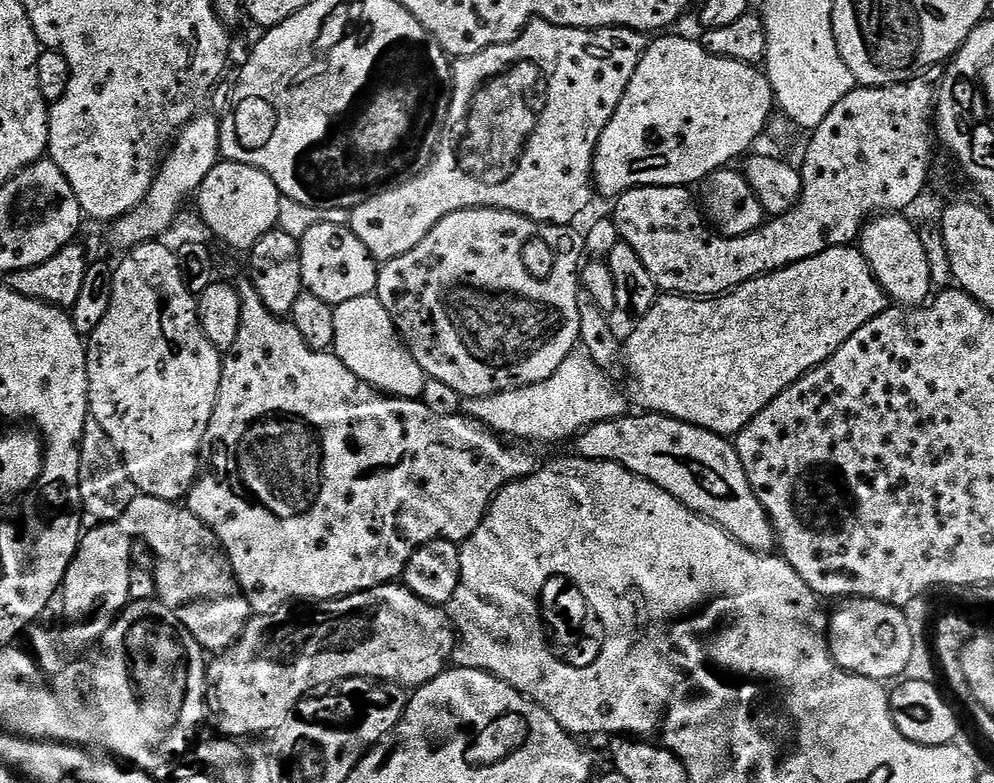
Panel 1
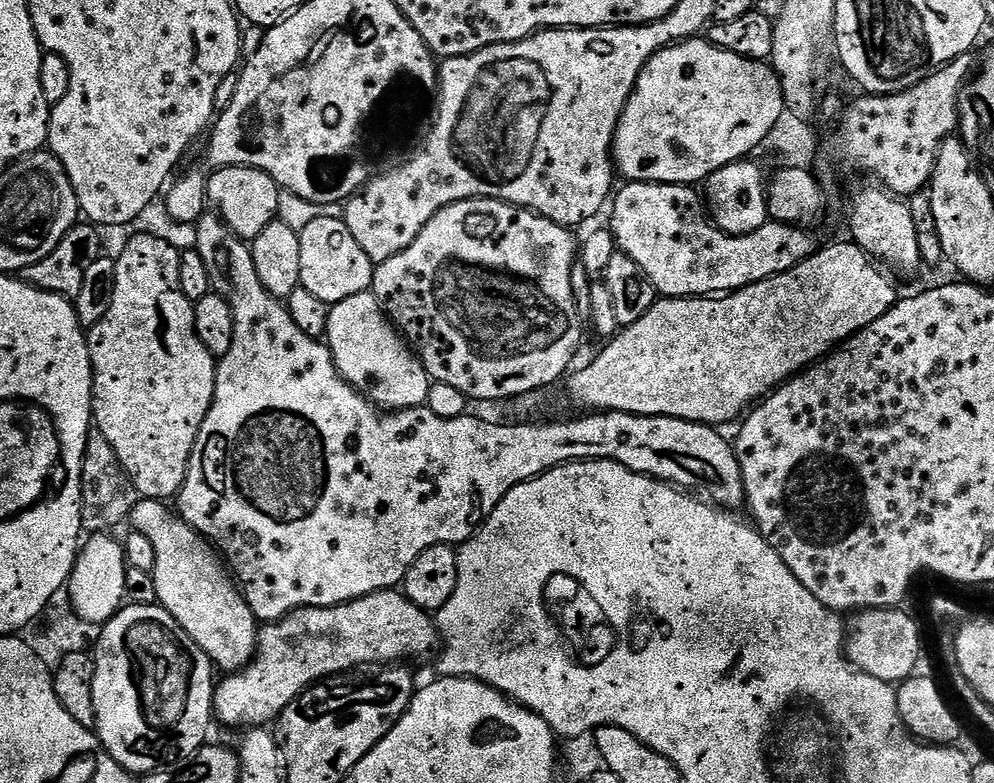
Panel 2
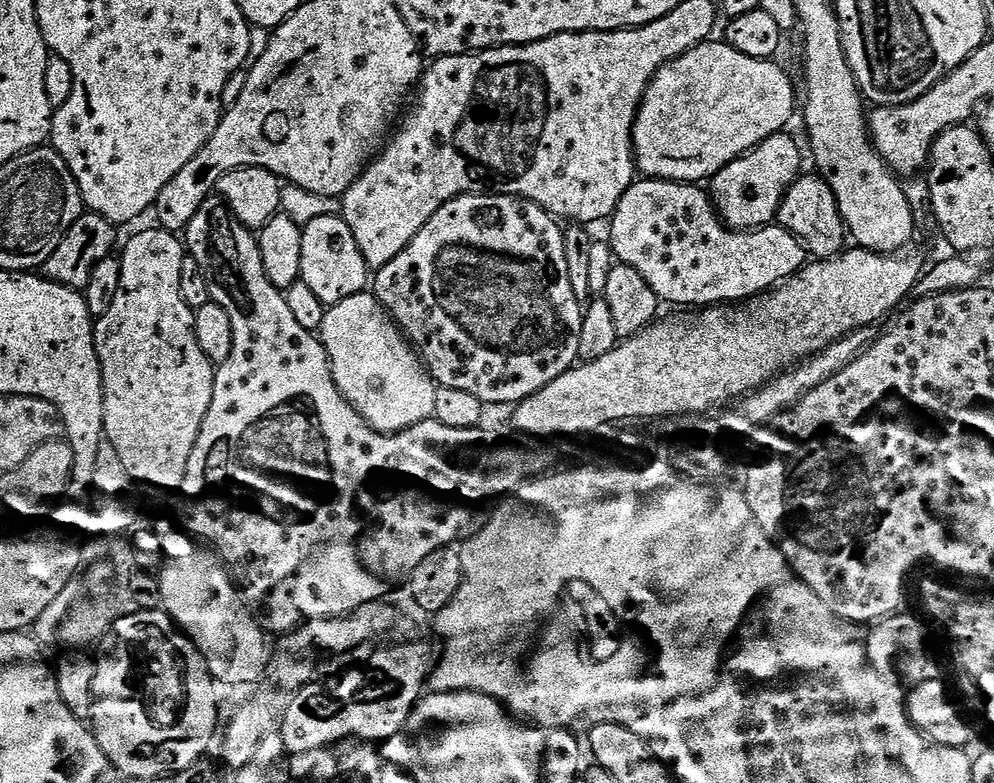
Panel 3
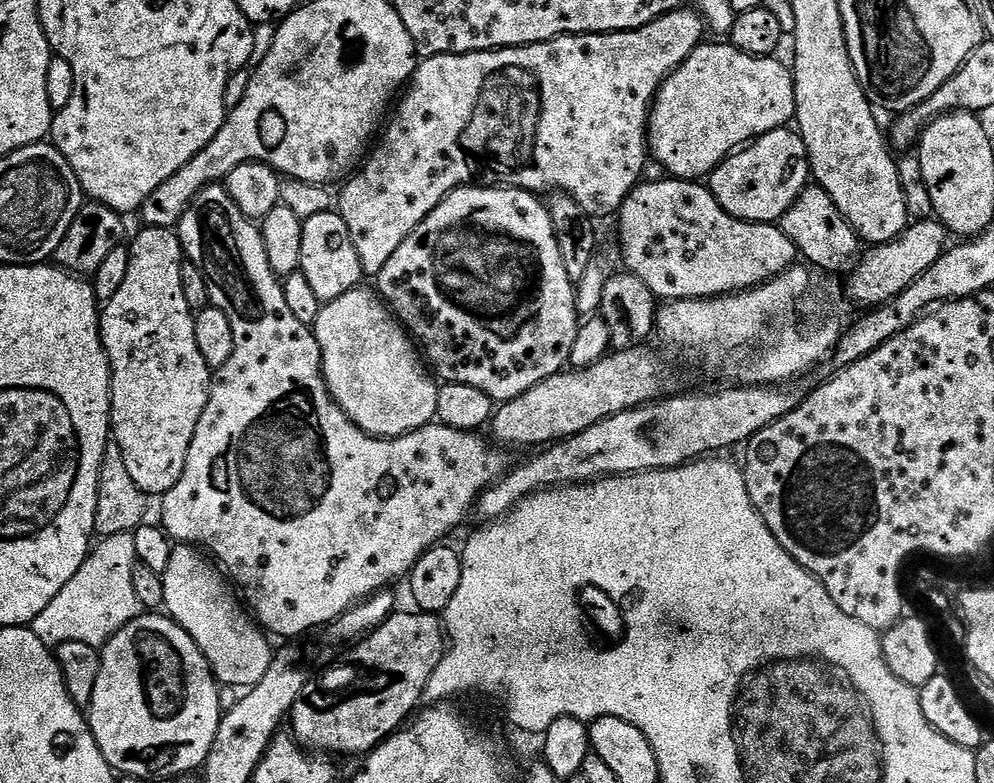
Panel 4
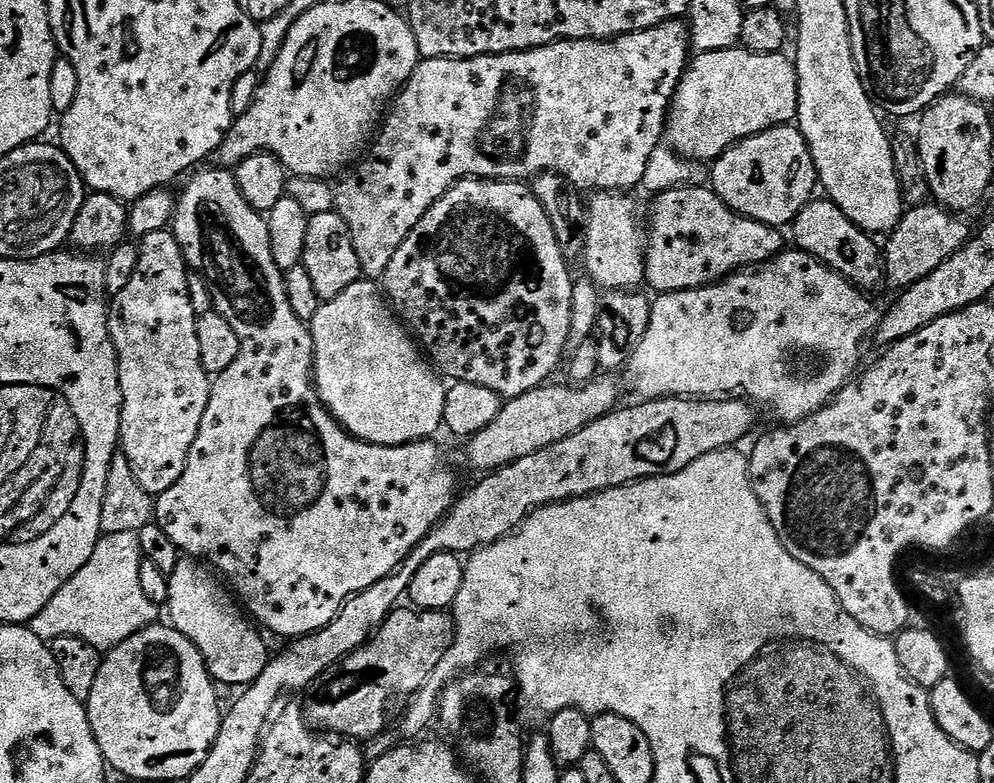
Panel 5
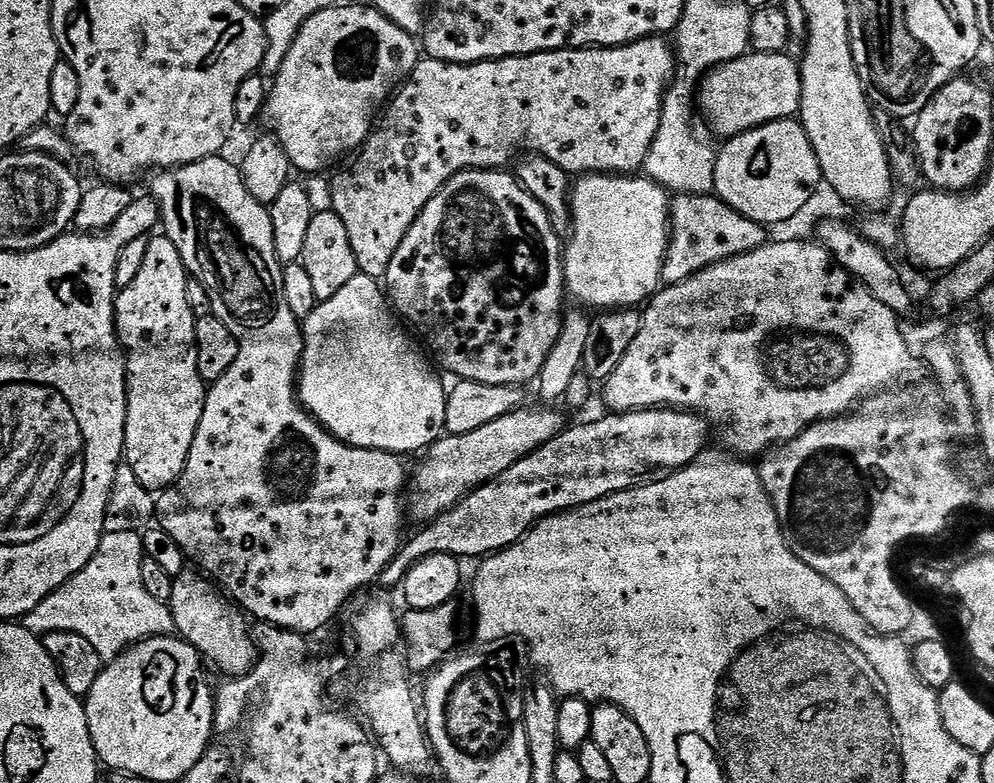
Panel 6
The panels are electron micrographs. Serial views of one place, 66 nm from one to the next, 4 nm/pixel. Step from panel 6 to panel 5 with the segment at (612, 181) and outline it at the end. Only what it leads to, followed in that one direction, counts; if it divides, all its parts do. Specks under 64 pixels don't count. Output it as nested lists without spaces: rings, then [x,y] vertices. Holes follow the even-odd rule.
[[[598,192],[586,204],[588,226],[582,267],[588,271],[587,279],[604,290],[636,290],[645,283],[646,228],[639,206],[630,197],[623,192]]]

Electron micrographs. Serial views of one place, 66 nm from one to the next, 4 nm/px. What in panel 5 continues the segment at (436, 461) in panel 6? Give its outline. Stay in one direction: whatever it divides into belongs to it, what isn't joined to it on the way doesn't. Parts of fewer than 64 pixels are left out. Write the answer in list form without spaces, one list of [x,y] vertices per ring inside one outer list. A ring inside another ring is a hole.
[[[601,374],[580,388],[564,382],[552,382],[521,396],[511,397],[498,418],[494,418],[486,430],[474,434],[465,443],[468,445],[464,448],[464,456],[469,466],[477,468],[480,474],[494,472],[497,468],[518,462],[518,458],[526,458],[526,454],[538,454],[538,450],[546,450],[546,446],[562,442],[562,438],[613,411],[621,403],[620,388],[608,376],[611,375]]]

